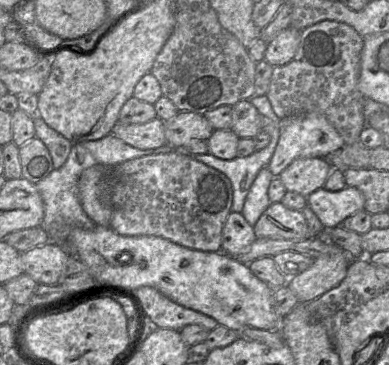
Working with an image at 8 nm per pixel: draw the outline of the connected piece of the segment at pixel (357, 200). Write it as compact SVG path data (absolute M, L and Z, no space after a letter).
M347 186L338 192L321 188L307 197L307 205L325 229L342 226L345 219L364 210L364 204L364 195L358 189Z

